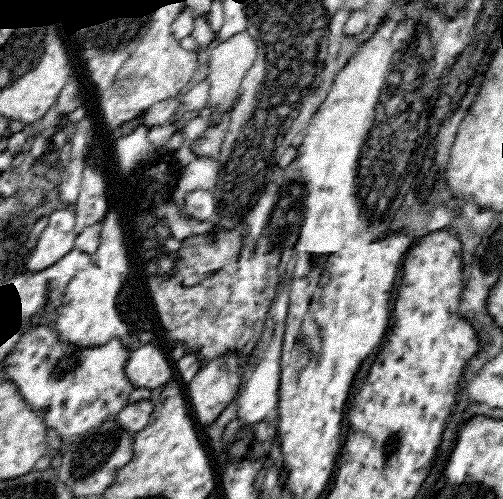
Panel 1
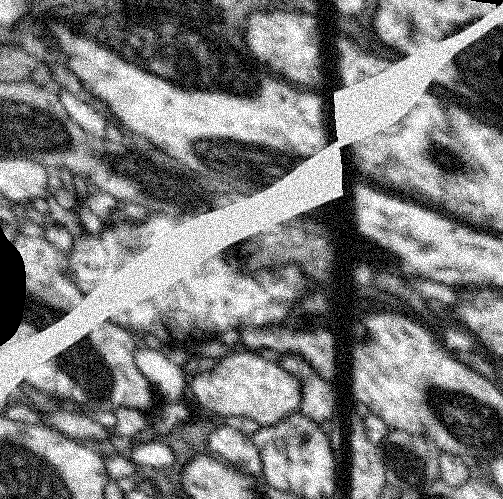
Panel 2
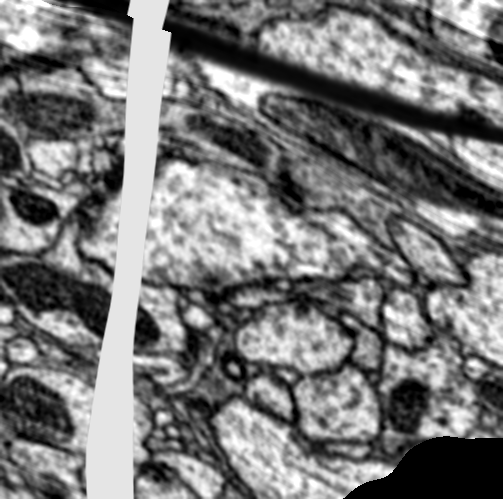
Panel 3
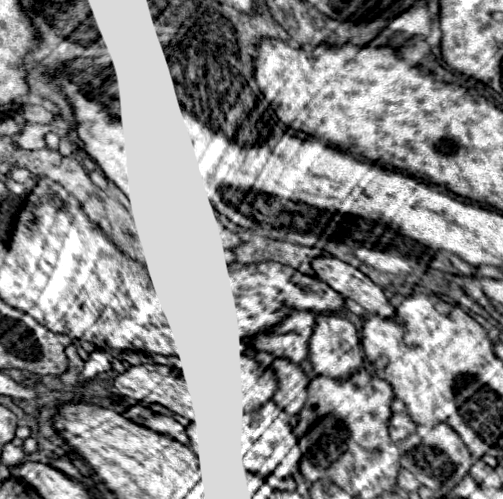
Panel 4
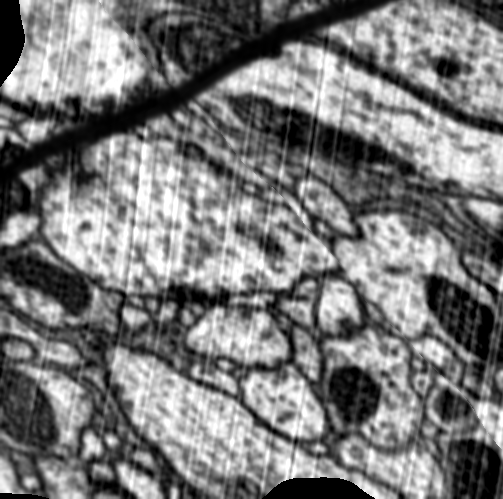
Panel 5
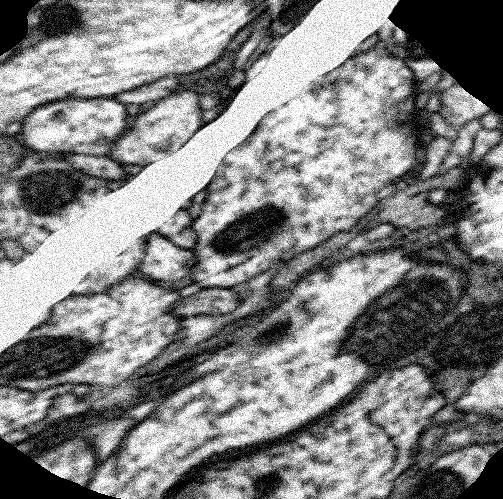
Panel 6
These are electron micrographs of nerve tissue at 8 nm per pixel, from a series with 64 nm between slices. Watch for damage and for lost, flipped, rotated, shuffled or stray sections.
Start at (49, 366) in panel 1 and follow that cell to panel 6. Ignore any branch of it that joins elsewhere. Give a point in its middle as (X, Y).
(51, 209)

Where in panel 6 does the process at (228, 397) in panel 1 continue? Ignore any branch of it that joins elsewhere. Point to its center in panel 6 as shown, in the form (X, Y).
(213, 301)

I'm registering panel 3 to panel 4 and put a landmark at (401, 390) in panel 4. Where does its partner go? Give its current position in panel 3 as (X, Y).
(468, 339)

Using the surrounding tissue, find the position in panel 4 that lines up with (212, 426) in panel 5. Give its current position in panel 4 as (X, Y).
(160, 461)

